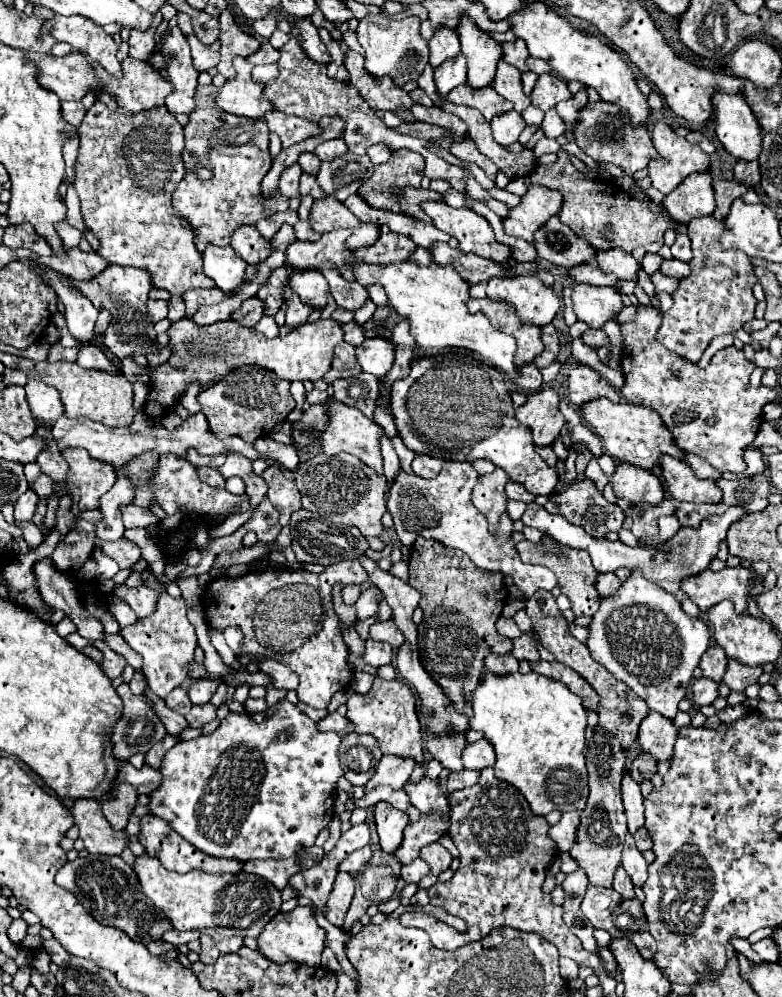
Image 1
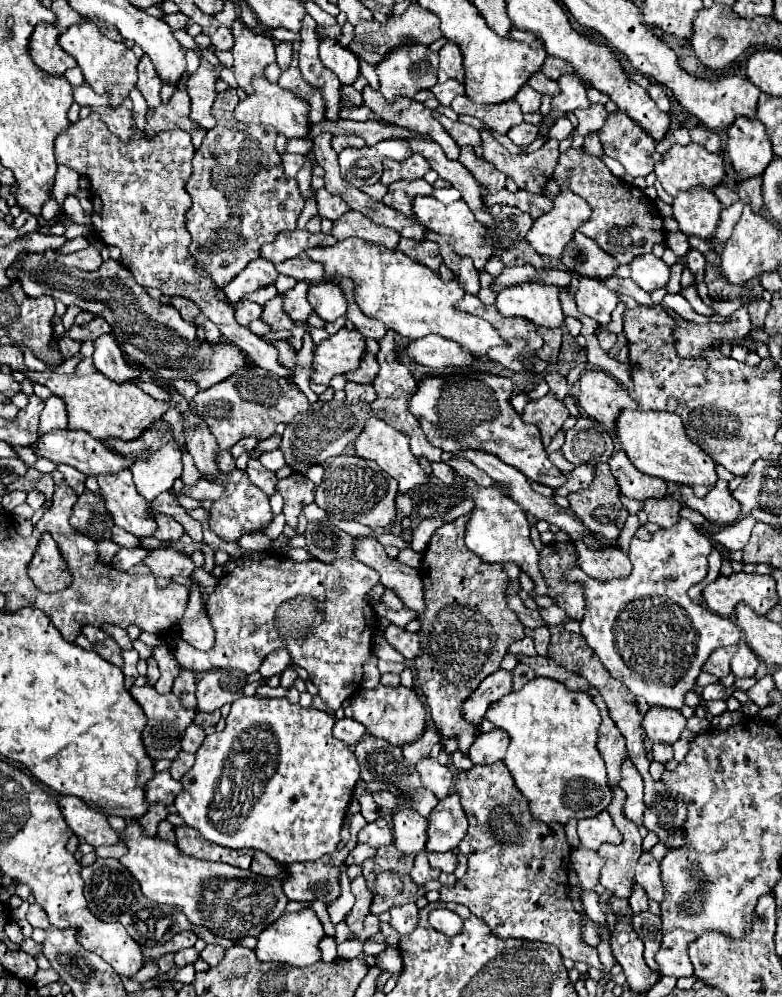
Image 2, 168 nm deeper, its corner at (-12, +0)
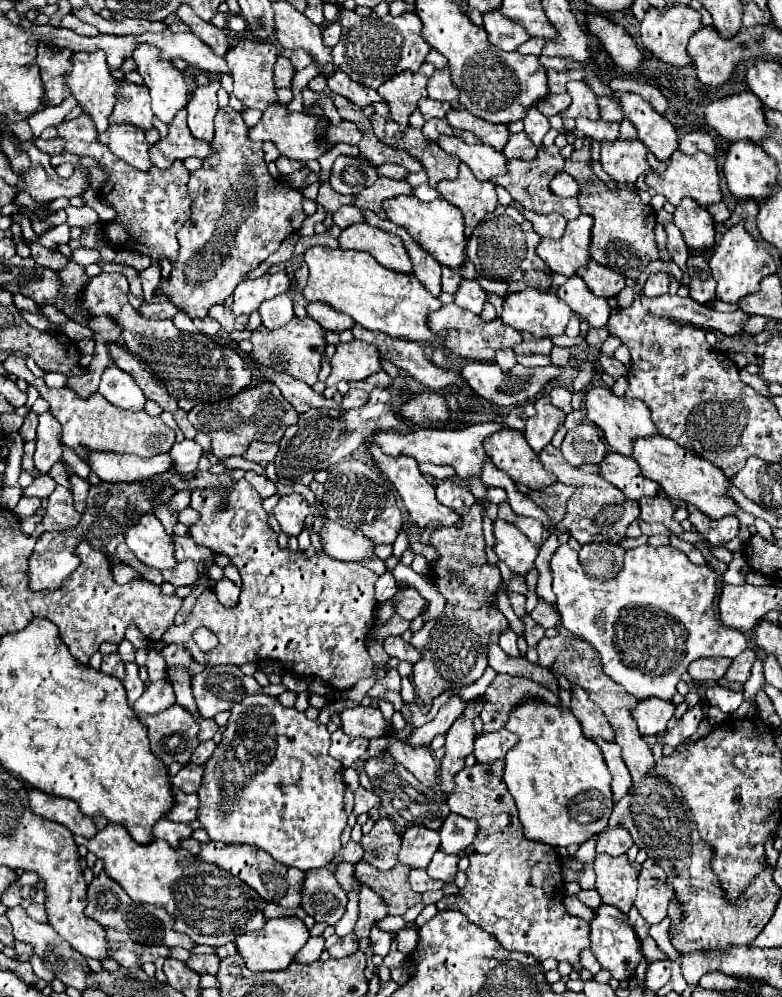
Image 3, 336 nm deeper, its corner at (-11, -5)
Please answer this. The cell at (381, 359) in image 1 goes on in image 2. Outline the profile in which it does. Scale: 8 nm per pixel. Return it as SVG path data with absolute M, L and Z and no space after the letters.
M426 335L418 341L412 341L402 351L412 361L438 369L438 367L464 367L472 363L472 355L466 353L458 343L448 341L438 335Z

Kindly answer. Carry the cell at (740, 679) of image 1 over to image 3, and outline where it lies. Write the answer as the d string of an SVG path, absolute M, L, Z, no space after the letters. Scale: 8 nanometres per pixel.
M747 648L745 652L741 652L741 654L731 662L731 666L729 666L727 674L725 674L725 680L745 684L745 682L747 682L747 678L749 678L749 672L751 672L751 666L753 666L753 662L755 662L755 660L757 660L755 652Z

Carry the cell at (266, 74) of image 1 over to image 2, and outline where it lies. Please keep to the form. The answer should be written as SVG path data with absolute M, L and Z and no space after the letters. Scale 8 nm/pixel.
M280 41L276 45L276 61L278 61L278 67L282 71L286 71L290 67L290 57L292 57L292 43L290 41Z

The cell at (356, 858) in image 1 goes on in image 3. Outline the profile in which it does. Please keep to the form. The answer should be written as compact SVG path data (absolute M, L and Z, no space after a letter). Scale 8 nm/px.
M349 840L349 842L347 842L345 846L341 846L341 850L337 852L337 860L351 862L351 864L359 862L361 856L363 856L363 848L361 848L359 842L353 842L353 840Z

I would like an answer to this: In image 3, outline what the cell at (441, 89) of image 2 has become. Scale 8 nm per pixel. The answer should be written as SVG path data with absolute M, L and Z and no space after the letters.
M423 98L419 104L417 104L417 110L423 114L425 120L431 120L431 118L445 118L447 110L451 106L447 102L435 102L431 98Z

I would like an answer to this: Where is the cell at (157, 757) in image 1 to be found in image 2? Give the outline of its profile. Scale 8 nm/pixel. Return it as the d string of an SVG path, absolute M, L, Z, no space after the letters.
M180 751L178 757L172 761L170 775L172 775L174 779L180 779L192 765L194 765L194 755L192 755L192 753L186 753L186 751Z

